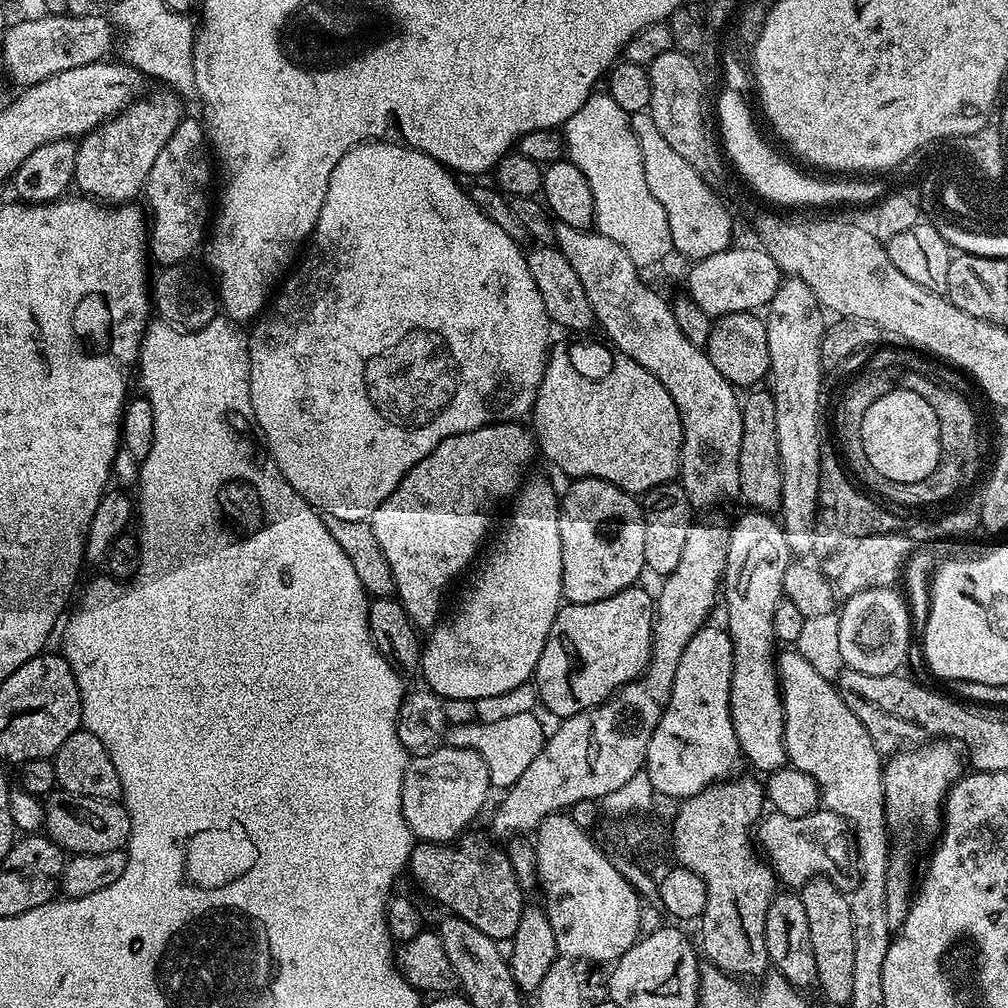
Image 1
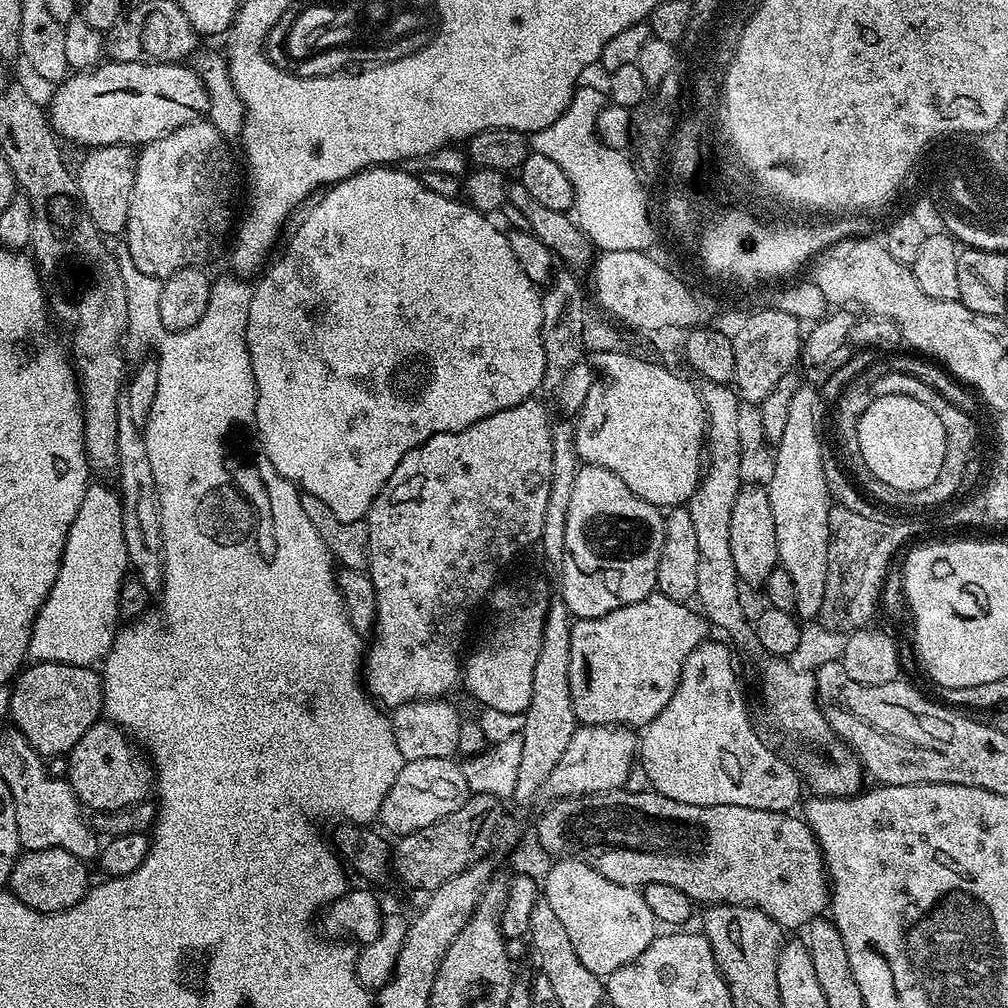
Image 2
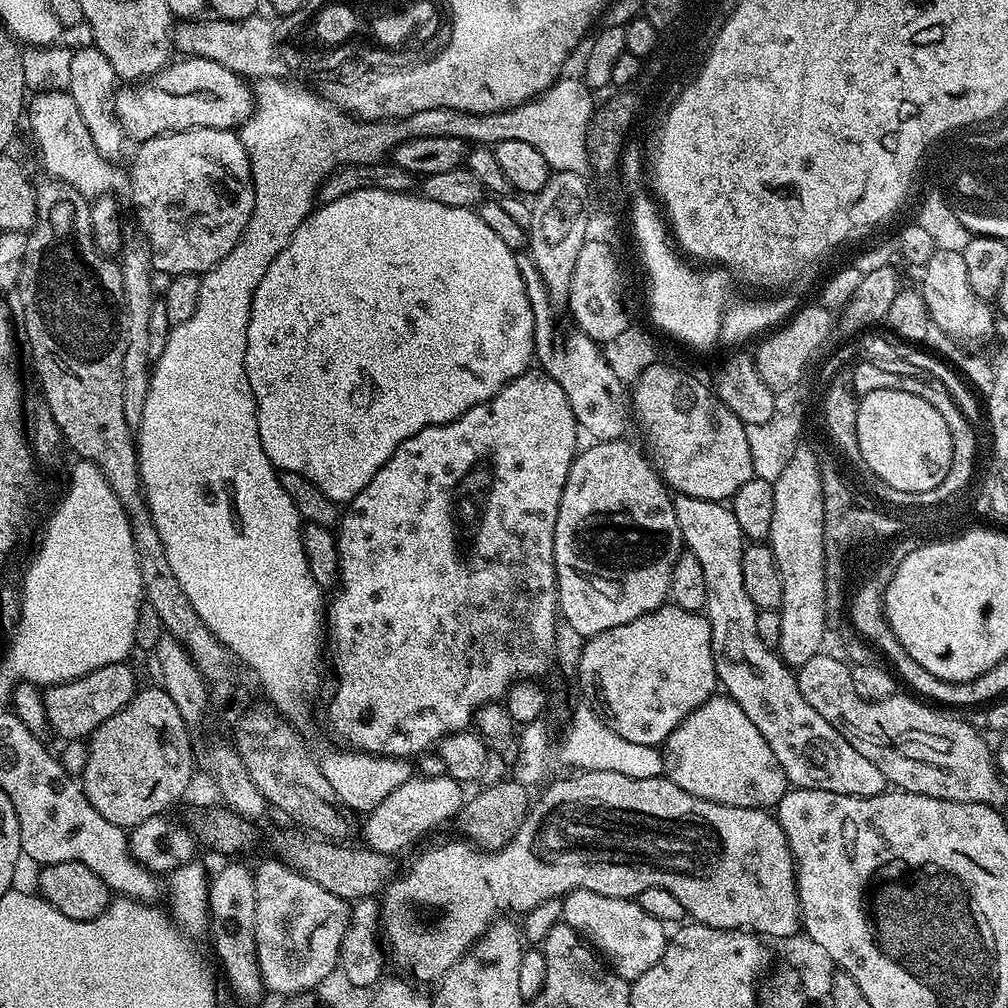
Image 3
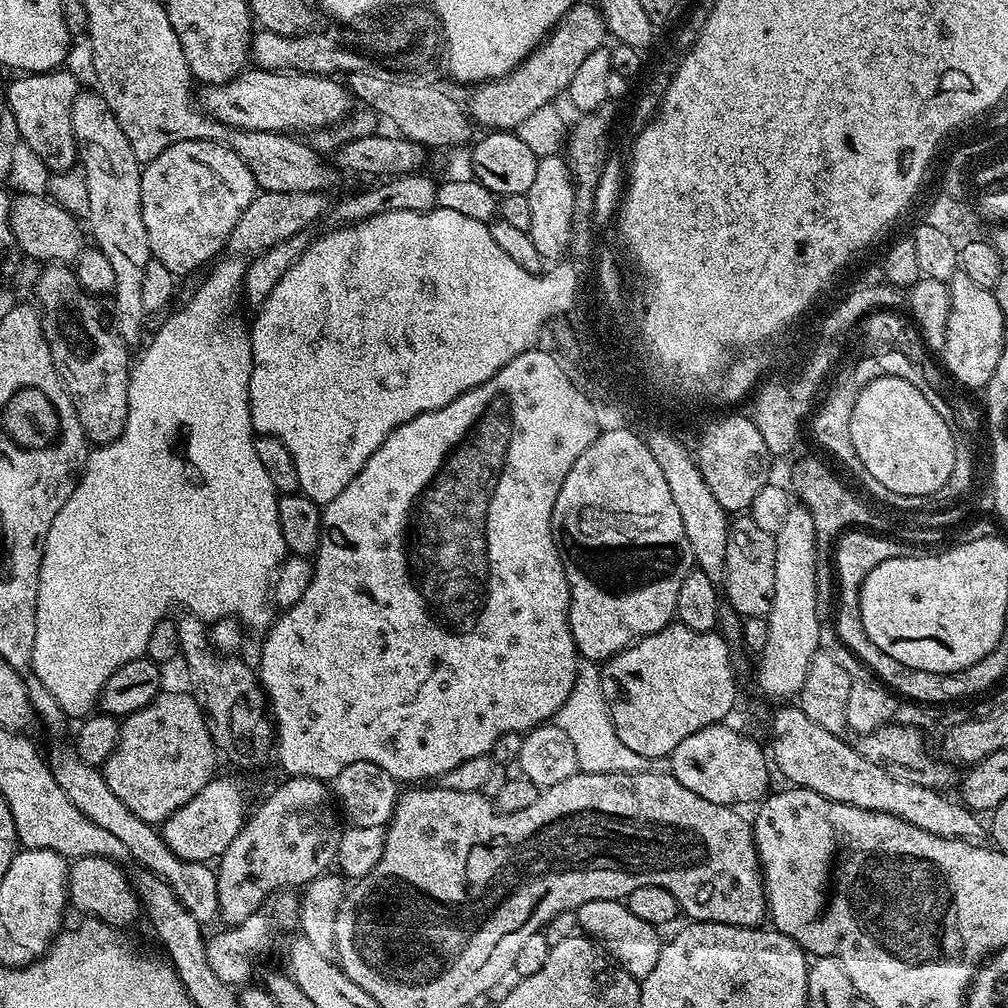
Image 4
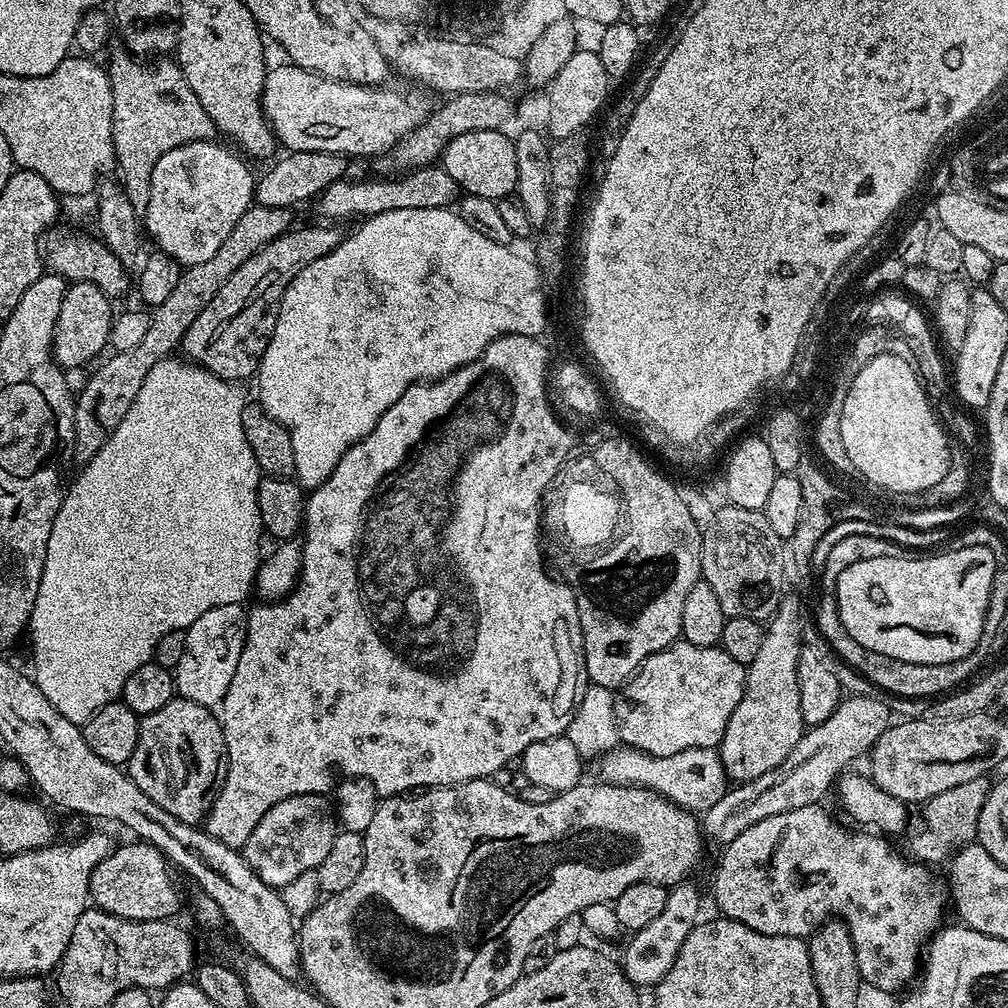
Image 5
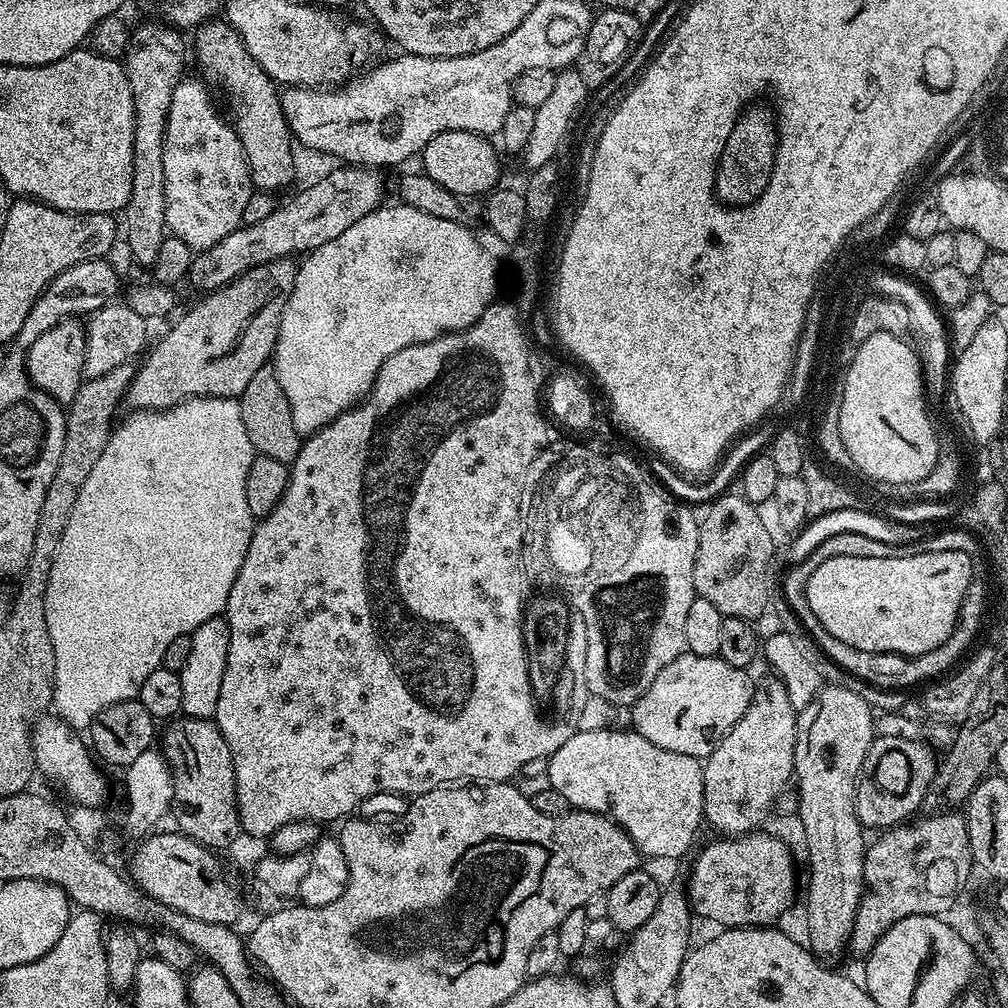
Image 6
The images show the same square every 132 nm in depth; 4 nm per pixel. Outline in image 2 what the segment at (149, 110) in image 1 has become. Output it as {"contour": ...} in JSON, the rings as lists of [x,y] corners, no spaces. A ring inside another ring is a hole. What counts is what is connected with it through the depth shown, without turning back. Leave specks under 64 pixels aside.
{"contour":[[[111,144],[93,148],[83,153],[80,169],[75,169],[76,185],[80,191],[79,201],[94,226],[105,237],[111,238],[125,231],[130,214],[130,190],[134,190],[137,153],[127,144]]]}

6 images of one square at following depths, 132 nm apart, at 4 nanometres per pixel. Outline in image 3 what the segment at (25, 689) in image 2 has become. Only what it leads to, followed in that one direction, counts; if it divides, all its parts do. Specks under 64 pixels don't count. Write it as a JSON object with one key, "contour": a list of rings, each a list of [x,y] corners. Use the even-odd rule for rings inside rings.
{"contour":[[[121,662],[102,666],[82,678],[51,685],[44,692],[49,729],[53,733],[57,732],[61,741],[83,740],[91,736],[93,730],[110,718],[110,714],[118,714],[118,710],[122,710],[136,697],[138,683],[130,665]]]}

